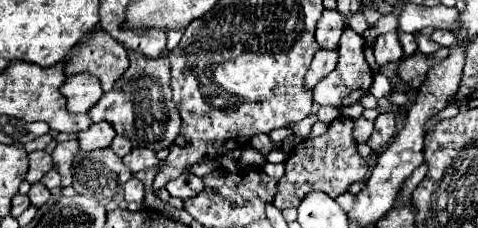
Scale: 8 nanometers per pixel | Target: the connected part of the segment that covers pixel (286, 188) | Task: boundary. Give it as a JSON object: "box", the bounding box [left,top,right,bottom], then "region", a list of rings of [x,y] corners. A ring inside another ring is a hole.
{"box":[274,117,370,209],"region":[[[336,117],[328,131],[322,137],[310,137],[294,145],[286,159],[286,173],[278,181],[278,193],[274,197],[274,207],[290,209],[298,207],[304,195],[310,191],[322,191],[330,197],[336,197],[340,193],[346,193],[352,183],[362,183],[370,171],[370,165],[360,153],[356,151],[356,141],[352,137],[354,121],[348,117]]]}

